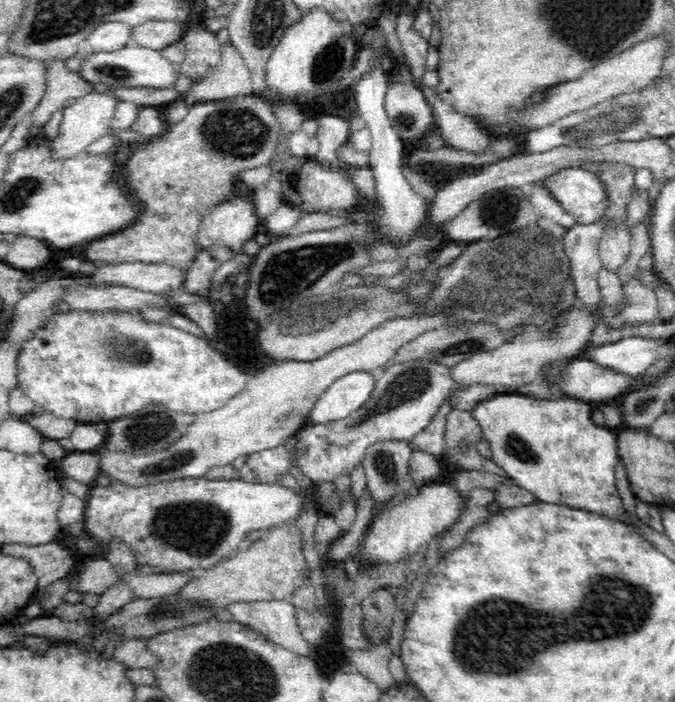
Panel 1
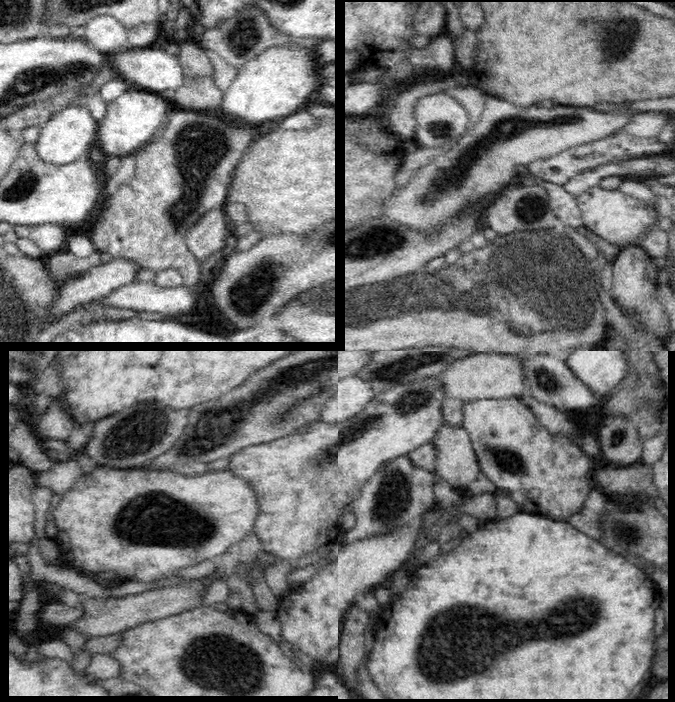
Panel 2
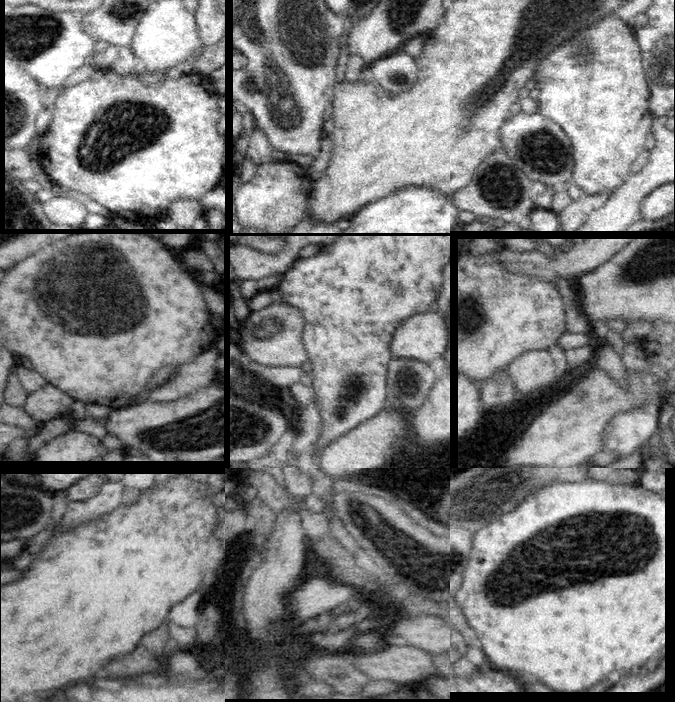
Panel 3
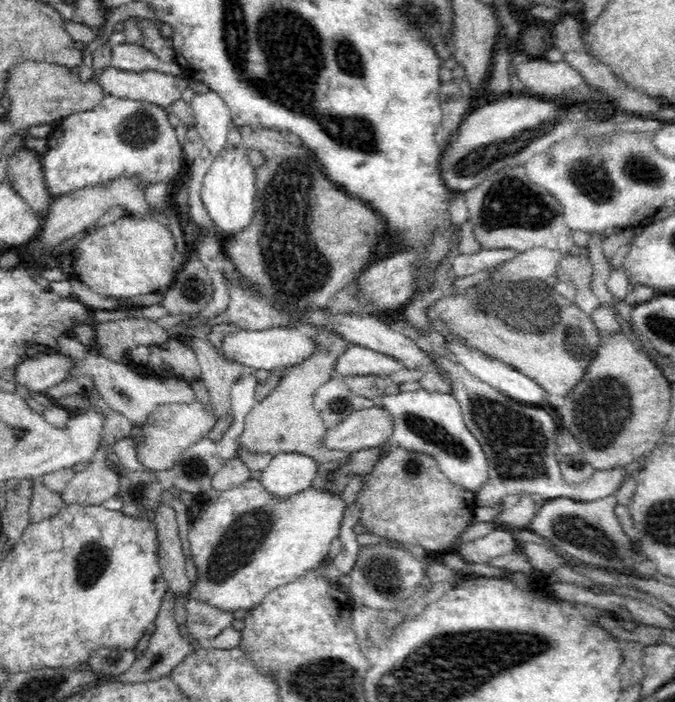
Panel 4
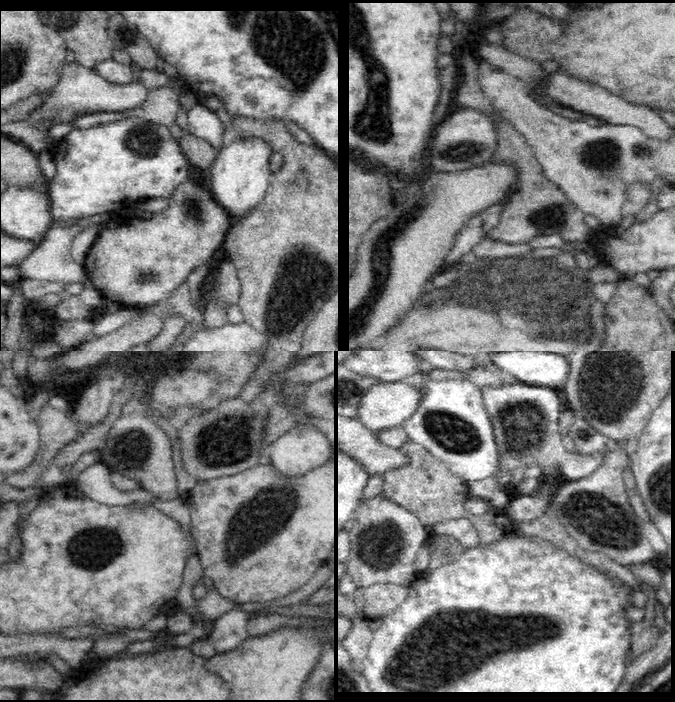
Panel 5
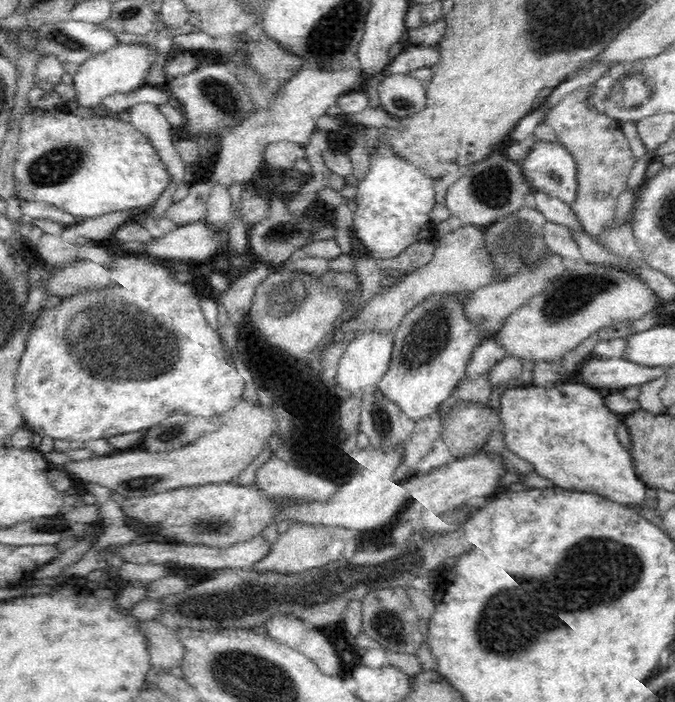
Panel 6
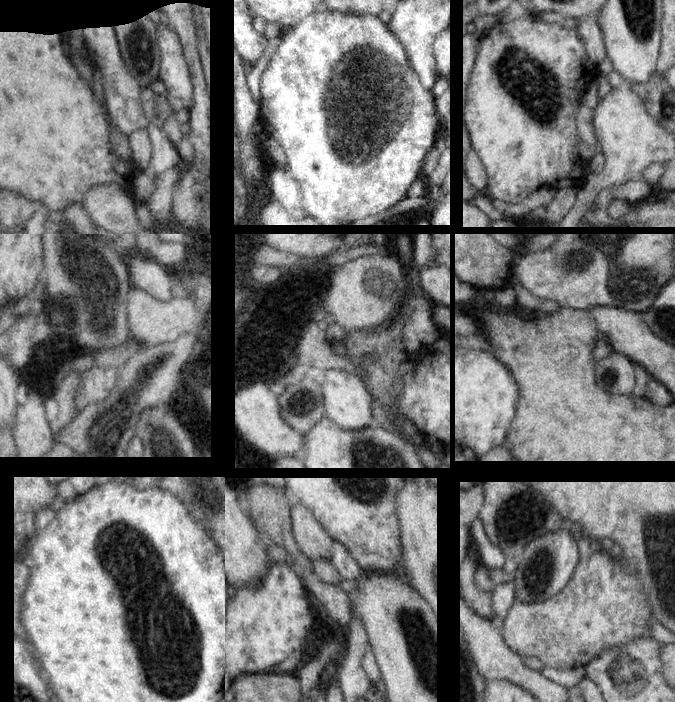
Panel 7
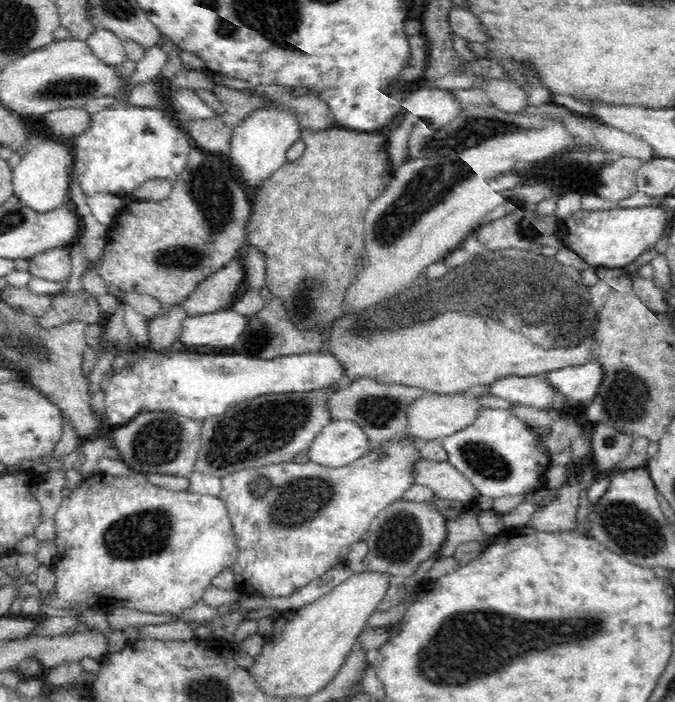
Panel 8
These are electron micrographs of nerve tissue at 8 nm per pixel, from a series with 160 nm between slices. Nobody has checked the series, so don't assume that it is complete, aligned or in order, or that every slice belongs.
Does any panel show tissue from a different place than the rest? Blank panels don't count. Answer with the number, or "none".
none

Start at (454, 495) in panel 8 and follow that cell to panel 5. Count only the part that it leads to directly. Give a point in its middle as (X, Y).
(350, 433)

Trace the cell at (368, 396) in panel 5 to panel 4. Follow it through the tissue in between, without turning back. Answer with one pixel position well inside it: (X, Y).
(371, 427)

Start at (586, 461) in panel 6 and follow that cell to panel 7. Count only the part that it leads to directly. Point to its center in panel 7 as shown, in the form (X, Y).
(258, 631)

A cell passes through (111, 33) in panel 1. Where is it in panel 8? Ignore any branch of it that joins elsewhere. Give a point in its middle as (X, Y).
(109, 47)

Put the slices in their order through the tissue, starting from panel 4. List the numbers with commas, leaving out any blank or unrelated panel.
4, 5, 8, 2, 1, 6, 7, 3

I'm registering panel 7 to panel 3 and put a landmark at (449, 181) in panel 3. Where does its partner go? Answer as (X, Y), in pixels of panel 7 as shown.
(521, 439)

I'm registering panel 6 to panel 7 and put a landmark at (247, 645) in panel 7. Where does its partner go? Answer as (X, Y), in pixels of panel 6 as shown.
(606, 452)

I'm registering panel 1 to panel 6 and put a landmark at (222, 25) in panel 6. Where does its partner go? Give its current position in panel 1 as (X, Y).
(244, 38)

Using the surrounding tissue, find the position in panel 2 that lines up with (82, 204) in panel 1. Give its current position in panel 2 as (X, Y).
(98, 186)

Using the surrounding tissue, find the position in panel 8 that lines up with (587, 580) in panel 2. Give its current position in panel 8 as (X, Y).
(614, 573)

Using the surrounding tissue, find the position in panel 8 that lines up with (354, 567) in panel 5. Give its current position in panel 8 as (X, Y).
(367, 582)

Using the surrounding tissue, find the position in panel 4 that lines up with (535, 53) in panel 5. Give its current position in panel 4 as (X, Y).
(537, 47)

